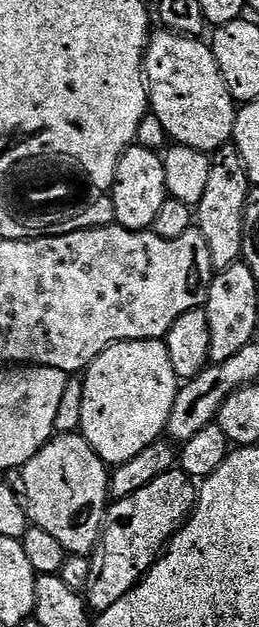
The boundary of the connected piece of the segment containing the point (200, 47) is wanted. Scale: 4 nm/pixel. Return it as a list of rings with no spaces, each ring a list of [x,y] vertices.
[[[168,29],[154,30],[149,40],[149,48],[145,51],[143,70],[149,89],[151,114],[162,122],[168,138],[183,147],[216,153],[232,140],[239,107],[219,73],[219,61],[215,61],[212,46],[208,42],[201,42],[205,41],[192,35],[179,35]]]

